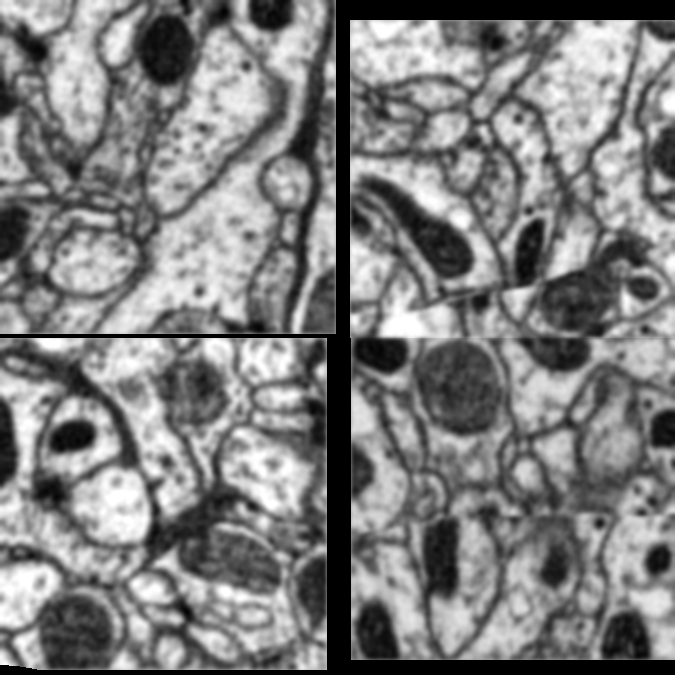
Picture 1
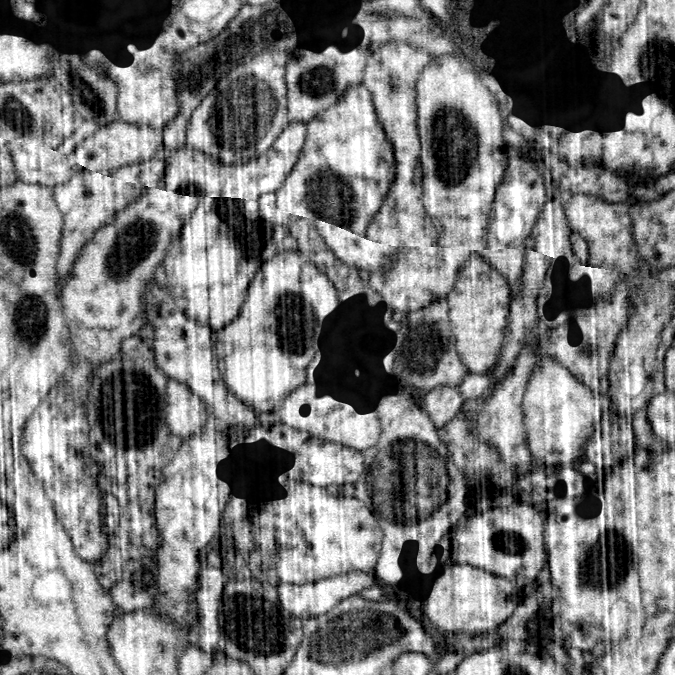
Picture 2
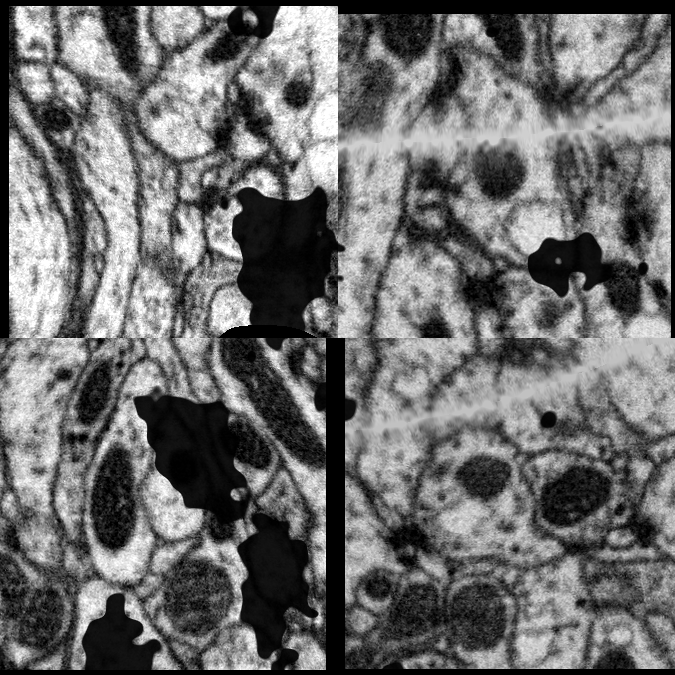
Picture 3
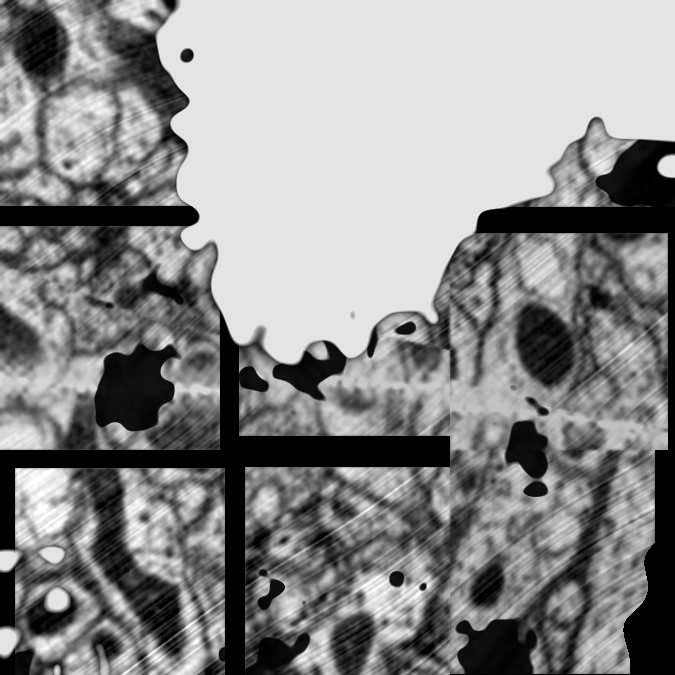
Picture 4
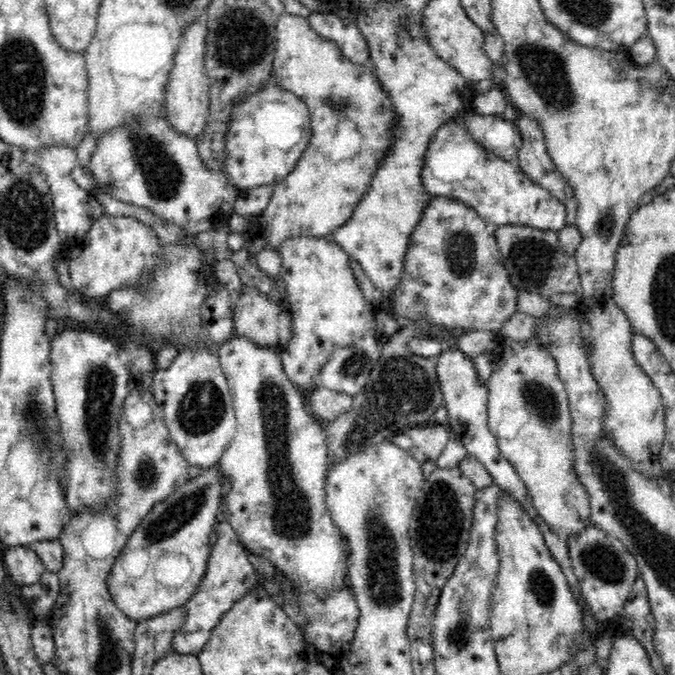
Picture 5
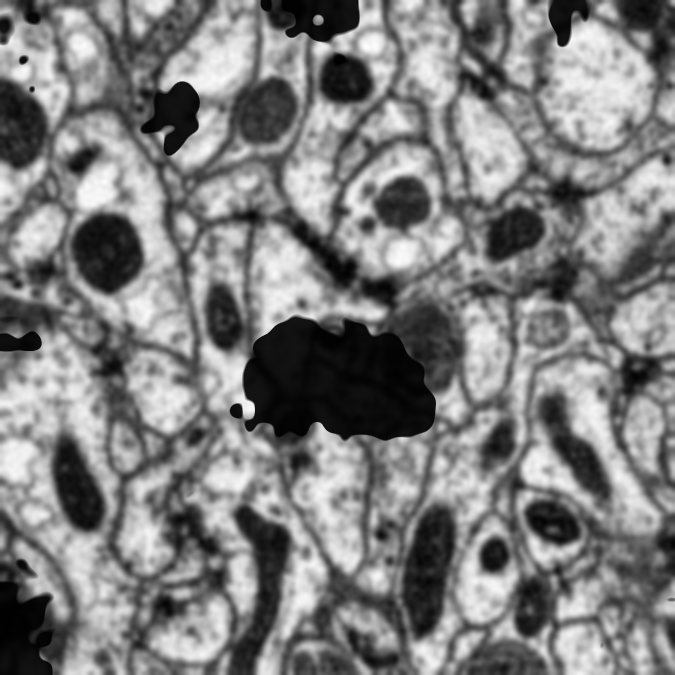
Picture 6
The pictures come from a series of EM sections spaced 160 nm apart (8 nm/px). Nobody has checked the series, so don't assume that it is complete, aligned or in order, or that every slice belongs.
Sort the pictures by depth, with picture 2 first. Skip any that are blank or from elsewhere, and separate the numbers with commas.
2, 1, 4, 6, 3, 5

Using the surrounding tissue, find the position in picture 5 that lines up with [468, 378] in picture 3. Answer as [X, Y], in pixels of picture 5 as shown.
[448, 129]

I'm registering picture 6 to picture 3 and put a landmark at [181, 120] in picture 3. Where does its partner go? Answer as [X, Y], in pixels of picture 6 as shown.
[133, 543]

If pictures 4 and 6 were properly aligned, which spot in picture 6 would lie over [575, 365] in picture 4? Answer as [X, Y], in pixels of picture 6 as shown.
[73, 271]

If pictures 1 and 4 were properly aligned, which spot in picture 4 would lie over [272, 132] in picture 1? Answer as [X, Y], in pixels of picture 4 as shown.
[557, 556]

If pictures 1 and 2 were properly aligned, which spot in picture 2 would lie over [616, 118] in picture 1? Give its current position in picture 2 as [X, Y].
[431, 194]

